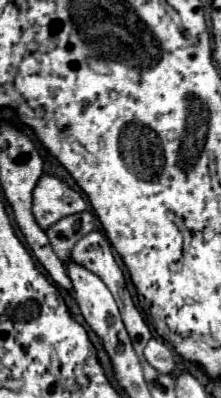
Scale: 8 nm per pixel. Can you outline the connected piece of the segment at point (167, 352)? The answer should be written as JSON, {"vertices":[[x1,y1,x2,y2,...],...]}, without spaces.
{"vertices":[[151,339,143,351,147,363,157,369,159,373,171,373,173,367,175,367,175,361,173,361,173,351,167,343,163,343,161,339]]}

